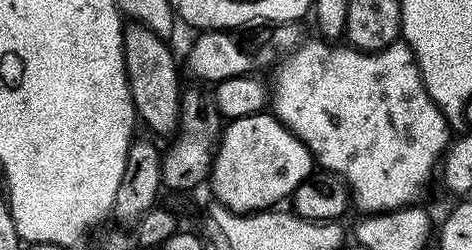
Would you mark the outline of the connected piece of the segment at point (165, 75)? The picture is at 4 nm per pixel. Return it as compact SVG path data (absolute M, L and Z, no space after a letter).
M139 21L124 24L123 58L135 115L156 133L156 138L170 138L180 128L181 110L185 104L181 93L179 97L179 69L175 66L175 57L167 44L164 38L149 31L149 27Z

